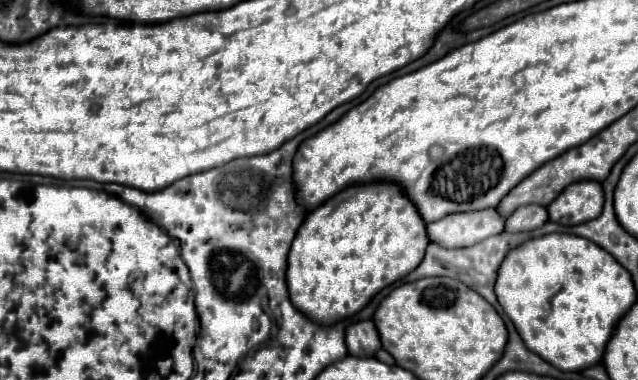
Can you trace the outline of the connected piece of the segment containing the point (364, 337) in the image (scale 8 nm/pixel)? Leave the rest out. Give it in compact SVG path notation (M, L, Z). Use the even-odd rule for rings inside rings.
M359 321L357 325L349 325L345 341L349 355L355 357L375 357L375 353L381 349L381 339L373 321Z

